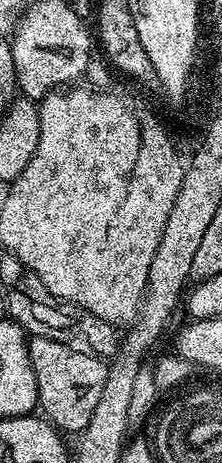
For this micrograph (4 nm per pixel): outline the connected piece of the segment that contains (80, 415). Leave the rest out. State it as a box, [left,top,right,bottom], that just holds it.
[29,336,109,434]

